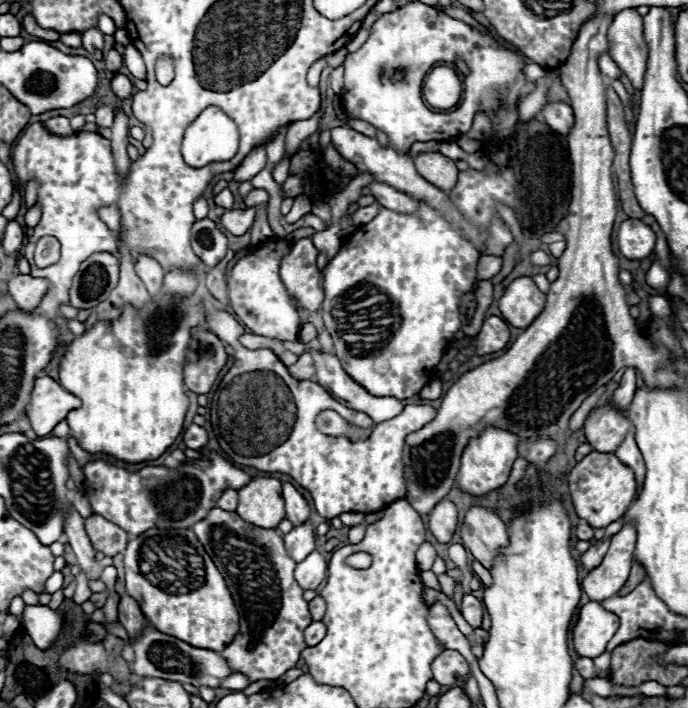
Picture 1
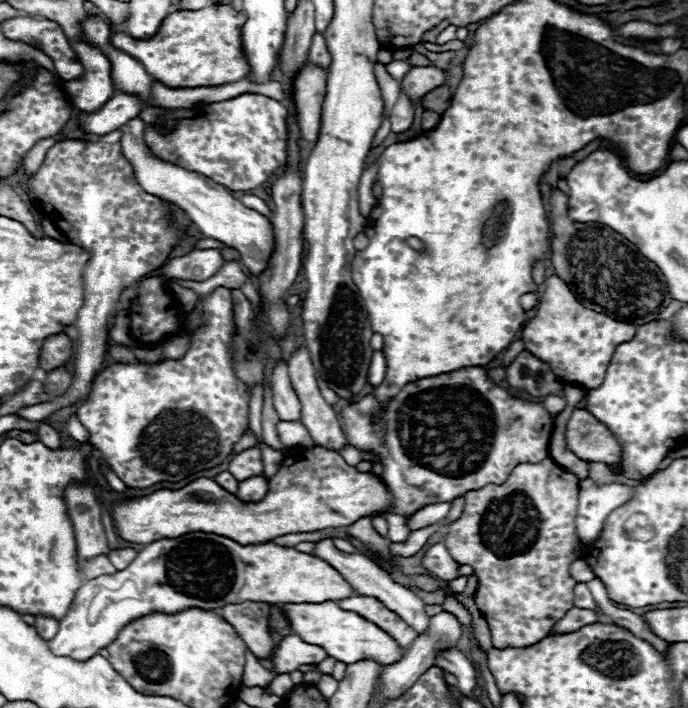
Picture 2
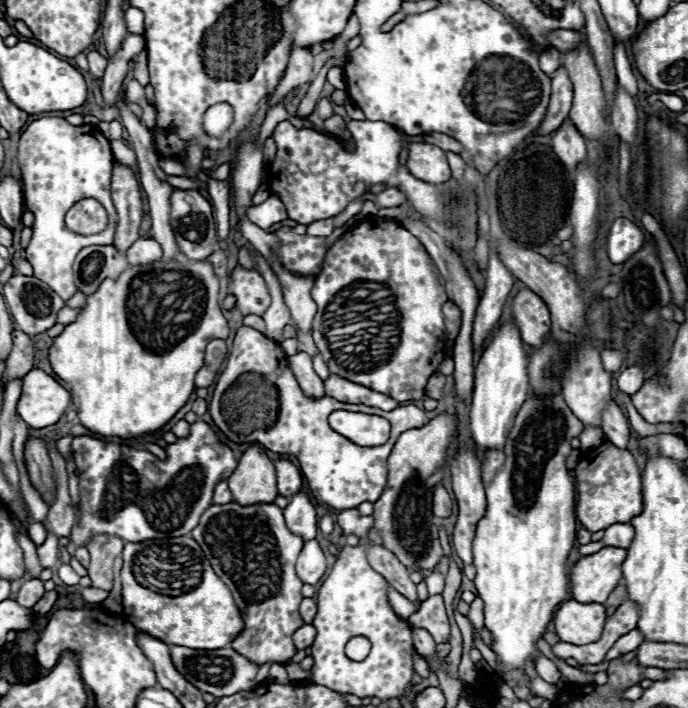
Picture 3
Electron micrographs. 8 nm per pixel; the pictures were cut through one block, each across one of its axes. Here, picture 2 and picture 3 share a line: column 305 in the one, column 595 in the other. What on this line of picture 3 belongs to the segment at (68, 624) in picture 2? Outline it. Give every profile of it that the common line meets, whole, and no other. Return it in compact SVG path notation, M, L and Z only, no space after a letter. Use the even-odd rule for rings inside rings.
M606 546L596 554L582 556L570 568L572 598L584 604L602 604L620 582L624 560L626 550L612 546Z

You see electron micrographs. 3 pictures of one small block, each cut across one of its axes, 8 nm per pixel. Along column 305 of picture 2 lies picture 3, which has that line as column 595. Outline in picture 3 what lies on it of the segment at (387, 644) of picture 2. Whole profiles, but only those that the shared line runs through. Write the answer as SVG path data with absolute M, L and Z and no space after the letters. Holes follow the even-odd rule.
M564 600L554 614L554 628L562 642L568 644L592 644L600 638L606 624L606 612L602 604L582 604L576 600Z

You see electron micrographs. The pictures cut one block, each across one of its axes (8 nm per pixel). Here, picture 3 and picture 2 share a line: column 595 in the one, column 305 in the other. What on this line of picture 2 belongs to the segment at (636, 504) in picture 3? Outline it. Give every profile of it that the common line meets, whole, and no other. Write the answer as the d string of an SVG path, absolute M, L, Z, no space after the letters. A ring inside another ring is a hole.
M296 448L286 454L280 470L268 484L268 494L260 502L240 502L210 478L198 478L180 490L156 490L112 504L112 518L118 534L126 542L150 544L162 538L178 538L190 532L206 532L232 538L240 544L270 542L282 534L314 532L324 528L346 528L362 516L388 510L392 496L384 482L372 472L358 472L348 466L338 452L316 448Z

